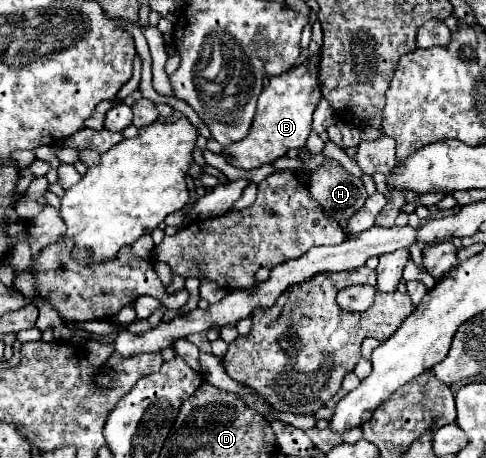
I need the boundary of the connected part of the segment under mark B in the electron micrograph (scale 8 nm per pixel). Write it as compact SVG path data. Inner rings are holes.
M306 62L280 76L268 78L268 84L264 86L264 90L258 98L256 116L254 116L248 136L226 148L226 152L224 152L226 162L230 162L234 168L252 170L252 168L260 168L264 164L274 162L276 158L284 156L290 148L304 146L306 138L310 134L312 112L314 112L318 100L320 100L318 72L310 72Z

